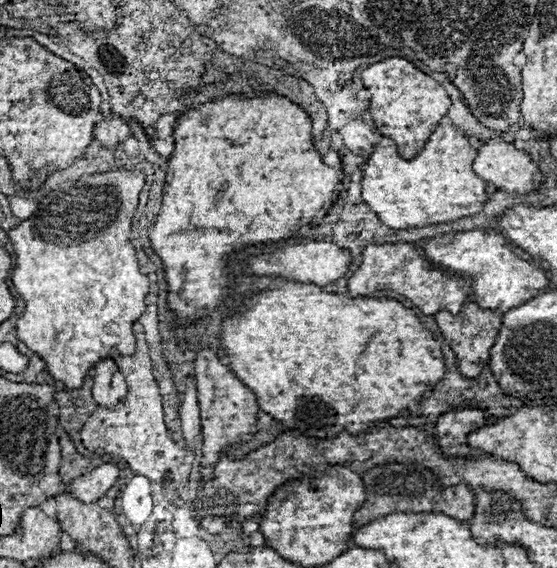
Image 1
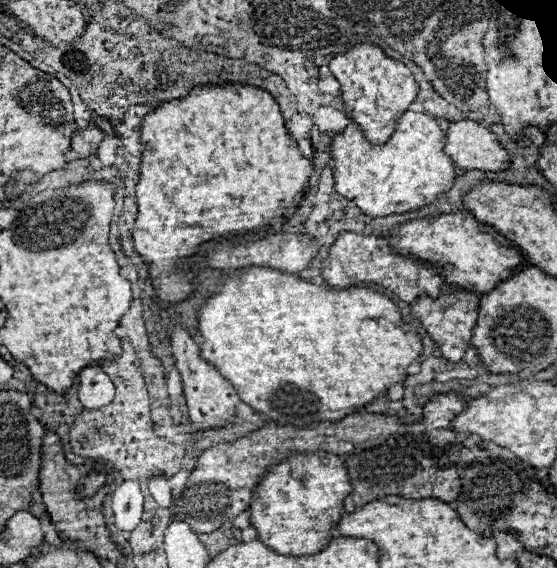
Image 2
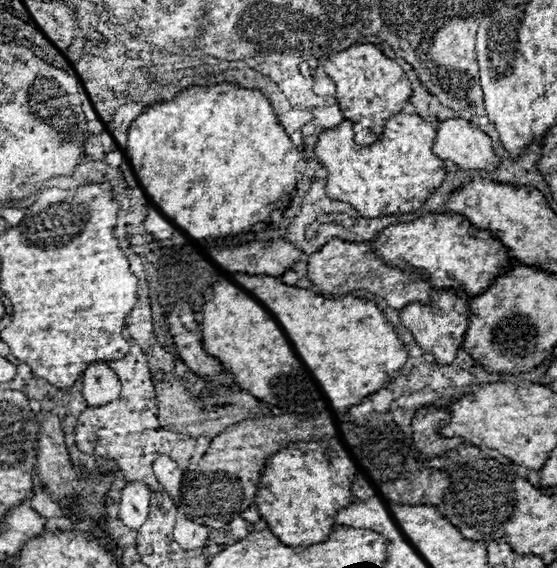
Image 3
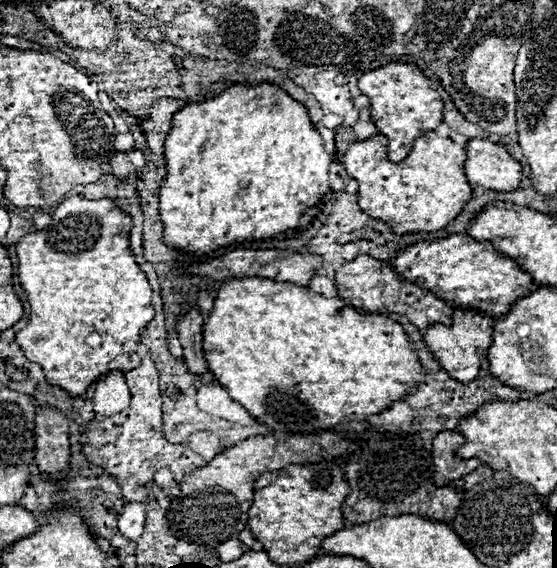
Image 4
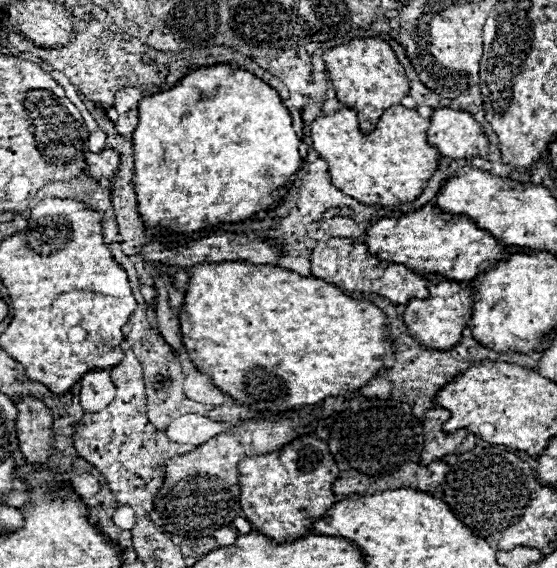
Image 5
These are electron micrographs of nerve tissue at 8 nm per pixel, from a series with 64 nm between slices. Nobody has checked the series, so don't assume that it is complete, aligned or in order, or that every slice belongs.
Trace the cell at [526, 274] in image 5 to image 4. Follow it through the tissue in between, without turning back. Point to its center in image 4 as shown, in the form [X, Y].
[545, 337]

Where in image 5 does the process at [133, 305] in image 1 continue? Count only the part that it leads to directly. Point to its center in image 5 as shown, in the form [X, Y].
[70, 299]

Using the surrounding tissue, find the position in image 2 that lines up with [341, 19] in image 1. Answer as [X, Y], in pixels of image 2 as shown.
[307, 11]

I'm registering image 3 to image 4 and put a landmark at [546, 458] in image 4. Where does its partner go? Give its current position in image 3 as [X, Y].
[529, 430]

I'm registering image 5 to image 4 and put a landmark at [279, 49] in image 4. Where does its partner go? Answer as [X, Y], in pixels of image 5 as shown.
[243, 34]

